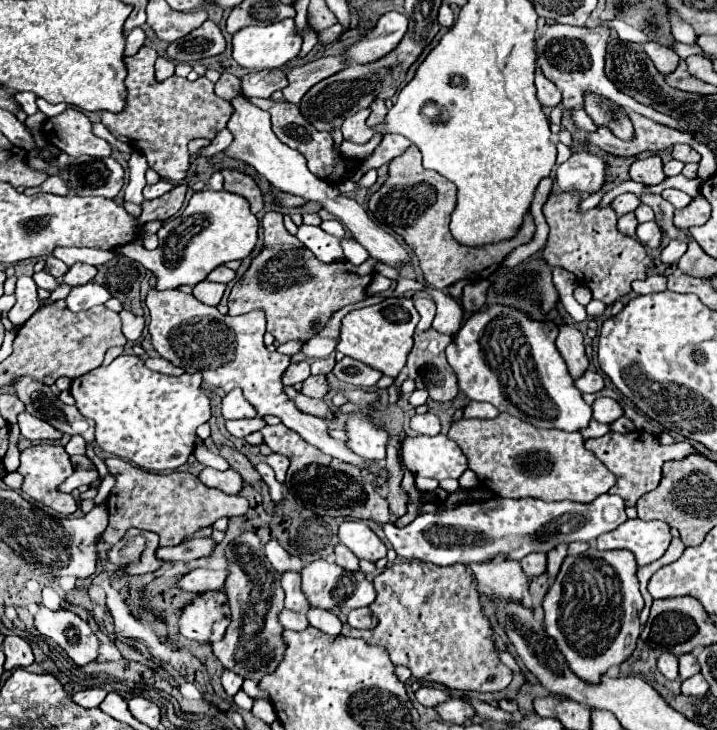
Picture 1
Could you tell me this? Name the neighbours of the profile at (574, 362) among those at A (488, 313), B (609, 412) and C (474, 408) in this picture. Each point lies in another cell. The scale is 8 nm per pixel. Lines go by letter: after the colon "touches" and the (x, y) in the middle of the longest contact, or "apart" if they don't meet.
A: touches (562, 356)
B: apart
C: apart

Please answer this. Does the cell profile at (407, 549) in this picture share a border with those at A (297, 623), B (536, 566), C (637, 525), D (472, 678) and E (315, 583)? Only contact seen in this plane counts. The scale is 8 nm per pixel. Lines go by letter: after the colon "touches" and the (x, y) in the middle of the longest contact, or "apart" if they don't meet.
A: apart
B: touches (533, 552)
C: touches (609, 530)
D: touches (439, 564)
E: apart

